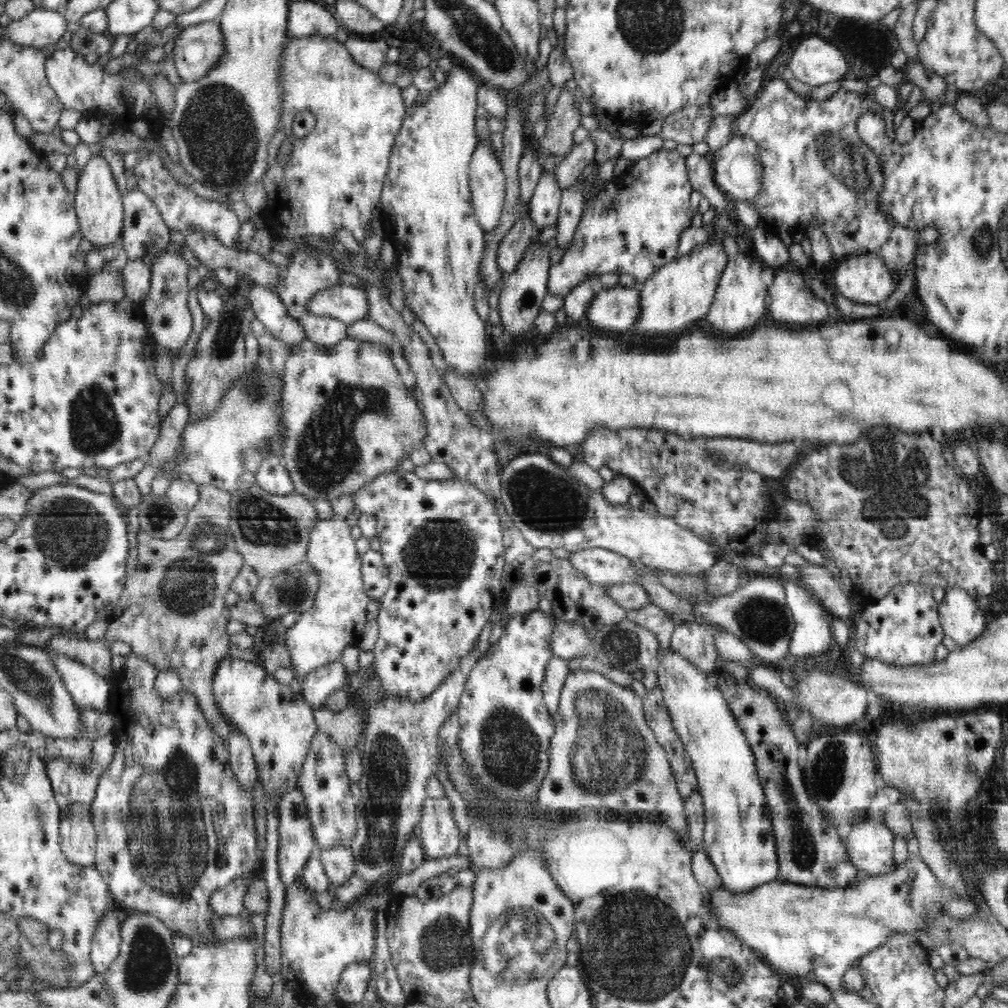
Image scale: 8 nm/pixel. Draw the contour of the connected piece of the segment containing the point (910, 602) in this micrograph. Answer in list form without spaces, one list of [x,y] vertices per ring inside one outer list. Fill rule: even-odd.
[[[898,584],[894,586],[886,597],[867,601],[861,615],[856,619],[857,632],[856,640],[849,650],[858,650],[865,658],[874,658],[881,662],[894,665],[926,665],[932,664],[936,660],[935,652],[938,644],[942,644],[945,632],[940,625],[940,616],[938,613],[938,603],[933,598],[934,590],[926,584]]]

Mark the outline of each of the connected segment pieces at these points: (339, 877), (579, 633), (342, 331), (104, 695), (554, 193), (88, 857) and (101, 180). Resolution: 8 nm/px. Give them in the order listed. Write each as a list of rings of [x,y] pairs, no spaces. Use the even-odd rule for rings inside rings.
[[[331,846],[317,850],[315,854],[323,864],[330,882],[341,887],[354,873],[354,856],[348,847]]]
[[[556,622],[551,648],[553,656],[571,661],[572,659],[585,657],[591,651],[591,637],[584,630],[582,624],[569,624],[568,622]]]
[[[306,315],[302,320],[306,345],[321,344],[324,347],[336,344],[347,337],[348,325],[338,318],[324,315]]]
[[[52,654],[52,661],[58,667],[72,699],[81,709],[93,709],[99,713],[108,711],[112,681],[98,675],[80,661],[62,654]]]
[[[542,172],[528,206],[528,213],[538,233],[557,222],[562,188],[558,185],[555,172]]]
[[[72,803],[61,810],[59,845],[64,857],[72,864],[95,865],[97,832],[92,822],[91,806]]]
[[[94,152],[88,160],[88,164],[84,166],[82,174],[77,181],[77,189],[74,197],[75,211],[82,232],[83,239],[89,241],[96,249],[104,246],[110,246],[114,242],[118,242],[118,238],[122,238],[124,228],[124,207],[122,195],[116,185],[114,174],[108,162]]]

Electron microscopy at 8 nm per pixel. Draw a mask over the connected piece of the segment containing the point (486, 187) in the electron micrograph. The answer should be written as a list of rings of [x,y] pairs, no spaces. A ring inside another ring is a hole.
[[[480,140],[469,165],[472,206],[486,234],[499,226],[506,194],[506,178],[501,160],[492,150],[491,144]]]

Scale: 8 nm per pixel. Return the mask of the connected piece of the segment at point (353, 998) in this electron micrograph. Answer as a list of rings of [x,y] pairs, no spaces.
[[[358,962],[349,964],[343,971],[338,980],[338,986],[334,988],[334,993],[342,1003],[349,1005],[362,1002],[364,992],[368,984],[375,979],[372,962]]]

